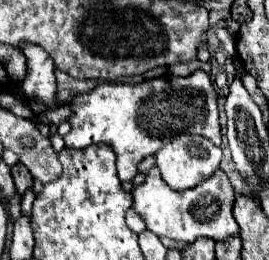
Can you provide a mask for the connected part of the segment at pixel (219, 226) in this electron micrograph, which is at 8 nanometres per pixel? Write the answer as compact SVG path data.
M152 166L150 172L146 174L144 184L132 188L132 196L134 196L132 208L146 220L148 230L152 230L158 236L194 242L200 236L206 236L212 240L224 240L224 236L238 234L238 224L232 216L236 194L222 170L216 170L210 178L206 178L194 188L176 192L162 180L158 168Z

